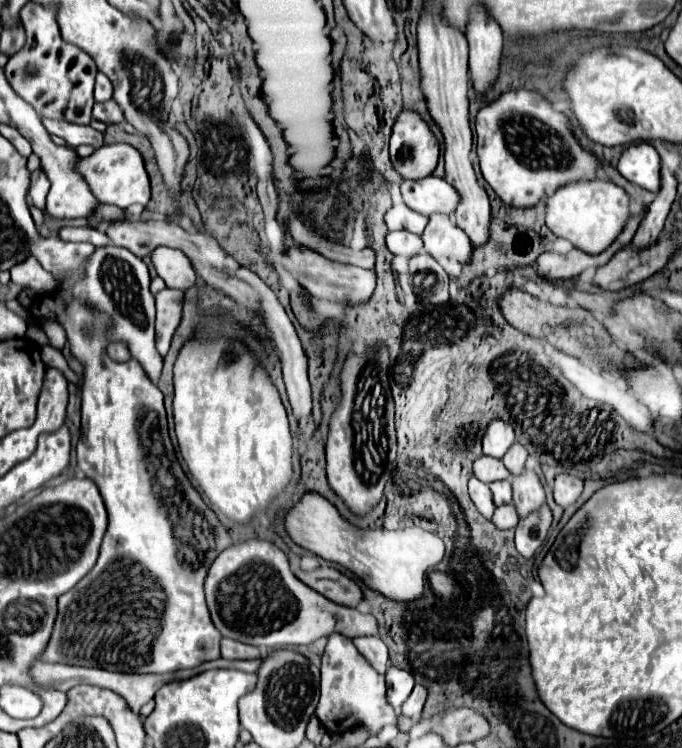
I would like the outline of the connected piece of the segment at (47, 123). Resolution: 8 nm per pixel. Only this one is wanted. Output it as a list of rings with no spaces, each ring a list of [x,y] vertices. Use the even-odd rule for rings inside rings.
[[[43,118],[43,126],[47,128],[49,134],[61,136],[71,148],[77,148],[81,144],[101,148],[103,146],[103,136],[91,126],[79,126],[79,124],[69,124],[65,120],[47,120]]]

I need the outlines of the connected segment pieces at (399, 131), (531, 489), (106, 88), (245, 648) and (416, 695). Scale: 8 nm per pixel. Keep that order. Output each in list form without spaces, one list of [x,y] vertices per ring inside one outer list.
[[[403,110],[391,134],[391,164],[409,180],[431,176],[439,160],[439,142],[417,112]]]
[[[525,468],[519,476],[513,476],[511,484],[513,484],[513,492],[515,492],[513,504],[515,504],[521,518],[525,514],[537,510],[541,504],[545,504],[545,490],[541,486],[537,472]]]
[[[99,72],[97,74],[97,82],[95,82],[95,100],[97,102],[105,102],[105,100],[111,98],[111,94],[113,94],[113,86],[111,86],[109,78]]]
[[[221,638],[221,656],[229,660],[251,660],[251,658],[261,658],[261,650],[237,640]]]
[[[415,684],[411,696],[405,700],[405,704],[401,708],[403,714],[411,716],[411,718],[419,718],[423,704],[425,704],[425,698],[427,698],[427,688],[423,688],[423,684]]]

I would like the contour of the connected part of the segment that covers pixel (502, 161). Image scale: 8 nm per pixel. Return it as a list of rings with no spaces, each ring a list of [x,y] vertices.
[[[511,90],[501,94],[495,102],[489,102],[477,114],[477,156],[481,164],[481,174],[487,184],[495,190],[495,194],[513,208],[531,208],[541,200],[549,200],[551,192],[563,184],[571,184],[575,180],[593,180],[597,178],[599,158],[595,152],[585,150],[569,124],[569,118],[563,112],[553,110],[551,102],[537,92],[529,90]]]

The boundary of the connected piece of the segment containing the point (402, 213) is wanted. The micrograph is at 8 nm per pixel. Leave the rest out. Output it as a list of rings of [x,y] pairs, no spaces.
[[[397,204],[385,214],[385,224],[389,230],[409,230],[413,234],[423,234],[427,220],[427,216],[413,212],[405,204]]]

